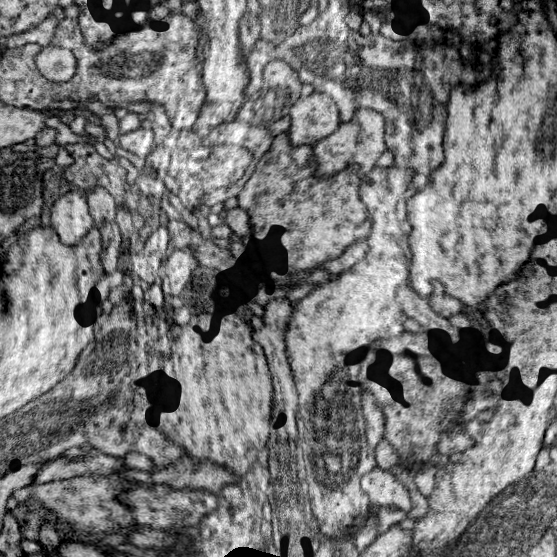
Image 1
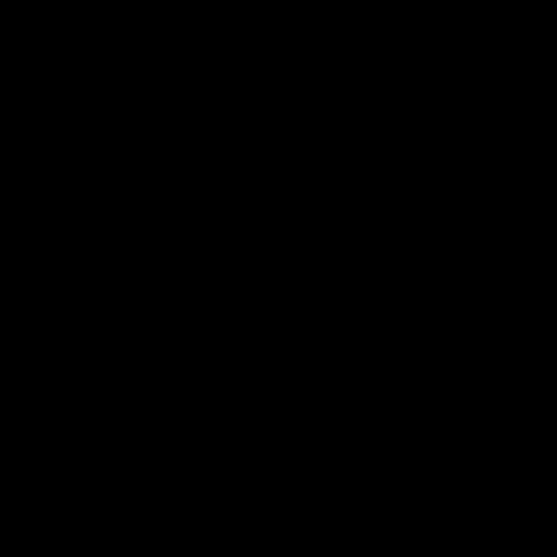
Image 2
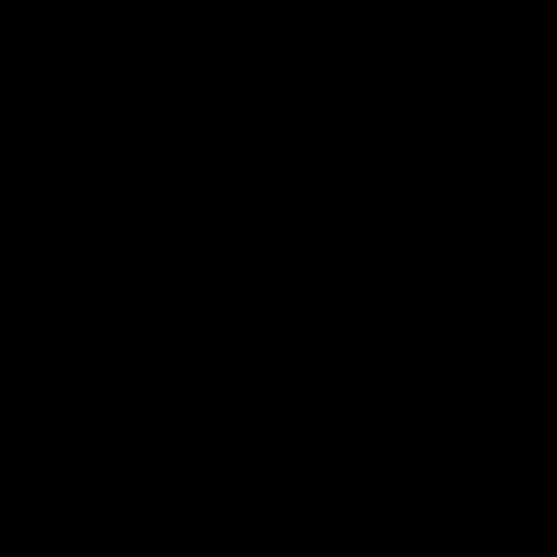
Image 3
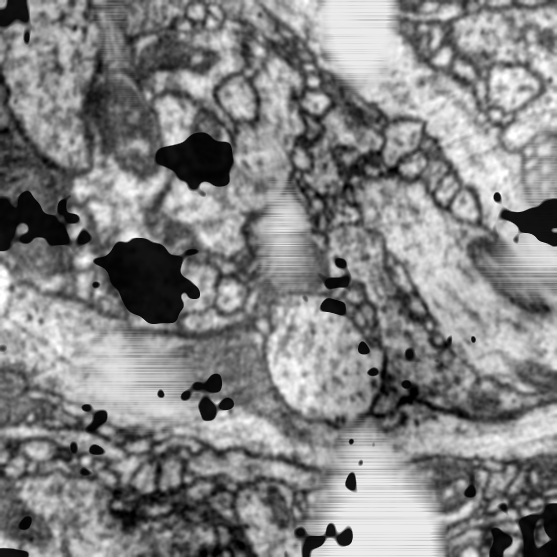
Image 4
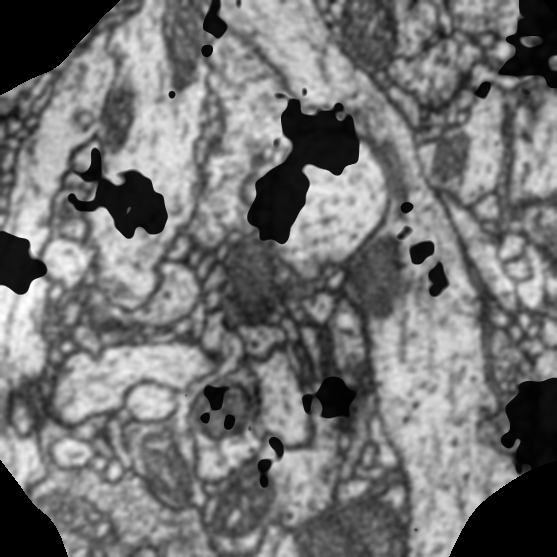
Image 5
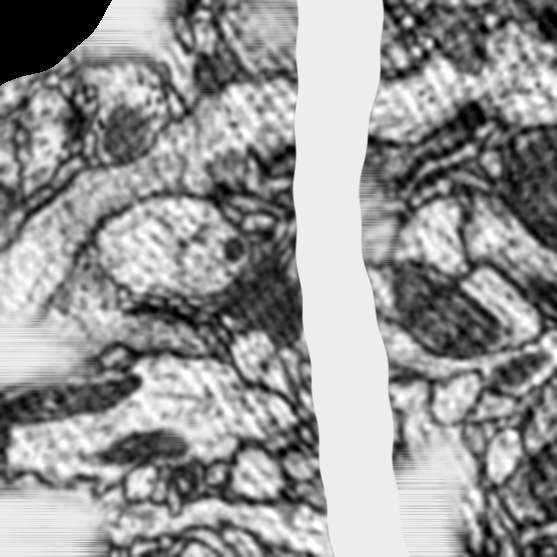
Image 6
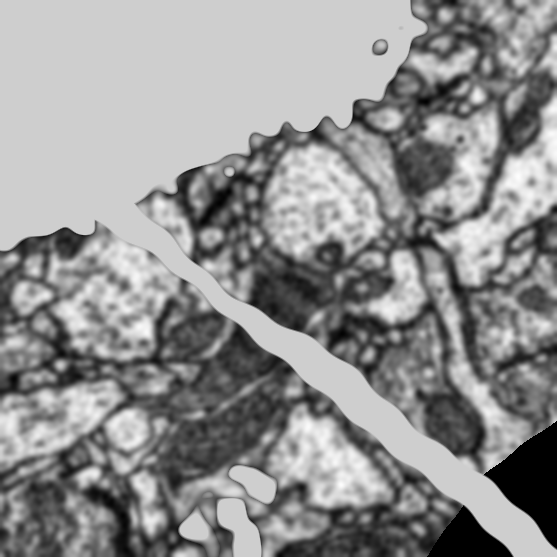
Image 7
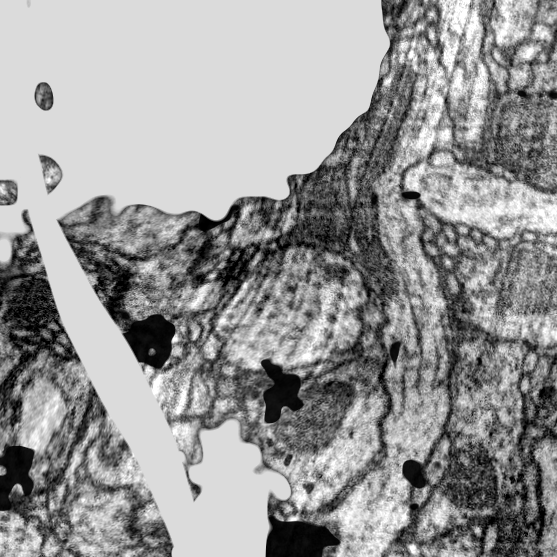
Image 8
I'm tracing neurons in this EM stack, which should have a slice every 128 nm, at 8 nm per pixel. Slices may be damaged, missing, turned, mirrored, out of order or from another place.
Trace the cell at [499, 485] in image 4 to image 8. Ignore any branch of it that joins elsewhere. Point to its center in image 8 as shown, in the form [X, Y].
[38, 418]

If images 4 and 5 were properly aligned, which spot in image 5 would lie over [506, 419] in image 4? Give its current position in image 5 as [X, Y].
[253, 11]

